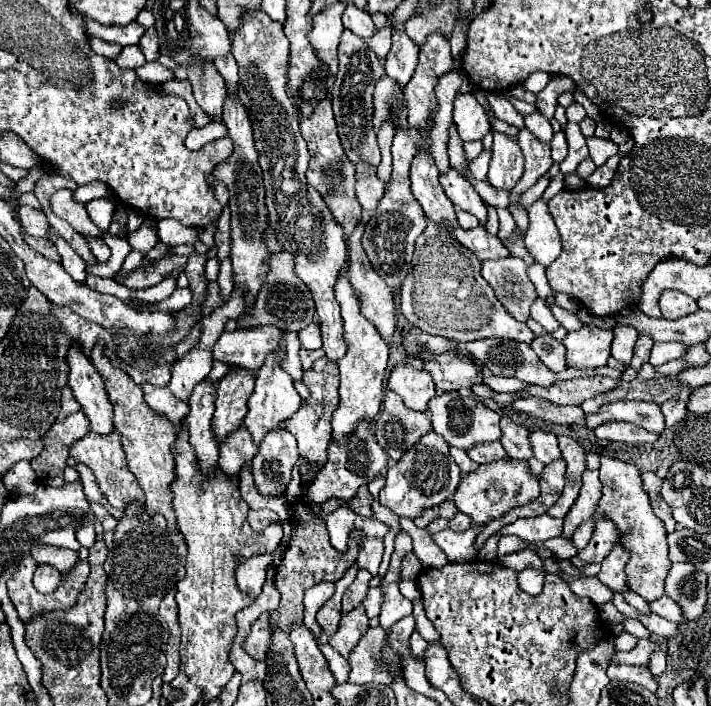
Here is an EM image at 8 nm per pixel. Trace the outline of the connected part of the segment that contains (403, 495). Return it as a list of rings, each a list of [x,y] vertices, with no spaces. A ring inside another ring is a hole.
[[[430,430],[424,434],[408,452],[404,452],[396,466],[388,468],[386,486],[380,490],[380,504],[394,510],[398,516],[414,520],[424,508],[434,508],[444,500],[450,500],[460,484],[462,472],[448,450],[450,446],[436,436],[436,432]]]

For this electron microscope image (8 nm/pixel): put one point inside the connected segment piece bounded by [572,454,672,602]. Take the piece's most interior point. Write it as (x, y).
(623, 501)

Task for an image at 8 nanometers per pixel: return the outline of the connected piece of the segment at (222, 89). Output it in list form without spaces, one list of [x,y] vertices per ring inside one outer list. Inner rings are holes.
[[[190,68],[188,80],[194,90],[194,98],[198,106],[216,122],[222,122],[222,110],[224,102],[228,98],[226,94],[226,82],[218,74],[216,68]]]

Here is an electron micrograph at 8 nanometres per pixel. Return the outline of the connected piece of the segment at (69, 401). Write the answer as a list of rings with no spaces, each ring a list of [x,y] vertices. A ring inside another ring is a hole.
[[[64,386],[64,390],[62,390],[62,408],[60,408],[60,414],[58,414],[56,420],[60,422],[60,420],[64,420],[66,416],[70,416],[70,414],[74,414],[78,410],[80,410],[80,404],[78,404],[78,400],[74,400],[72,388]]]

